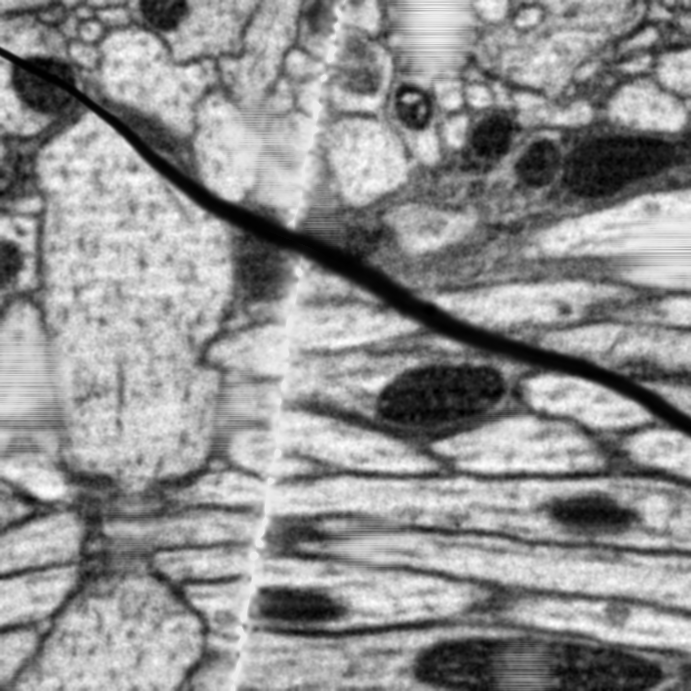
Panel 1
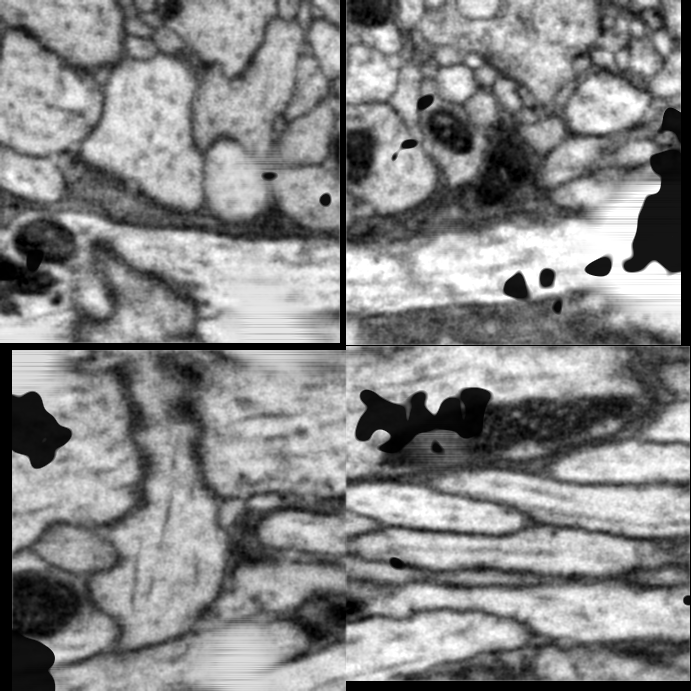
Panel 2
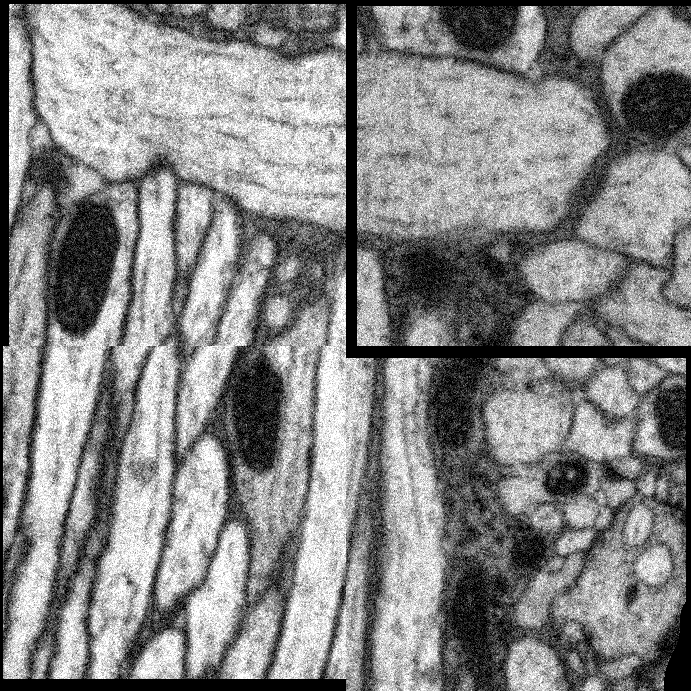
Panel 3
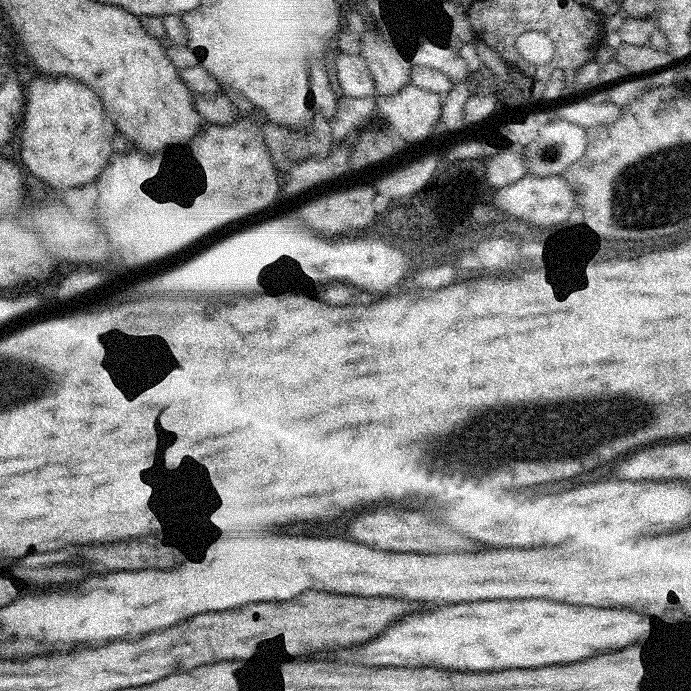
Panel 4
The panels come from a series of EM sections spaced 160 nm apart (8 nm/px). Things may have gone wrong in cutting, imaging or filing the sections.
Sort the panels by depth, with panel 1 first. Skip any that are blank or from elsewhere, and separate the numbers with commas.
1, 3, 2, 4

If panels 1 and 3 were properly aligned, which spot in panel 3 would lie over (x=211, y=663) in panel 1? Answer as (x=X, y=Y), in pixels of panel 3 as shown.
(x=62, y=168)

